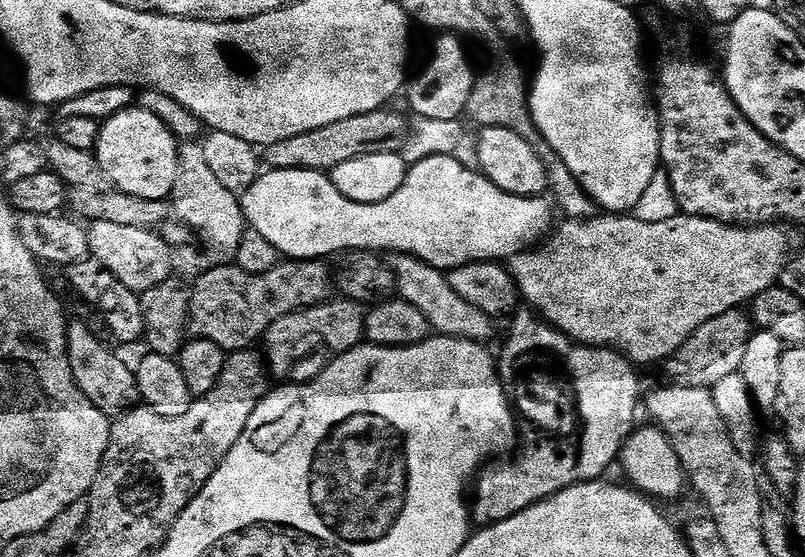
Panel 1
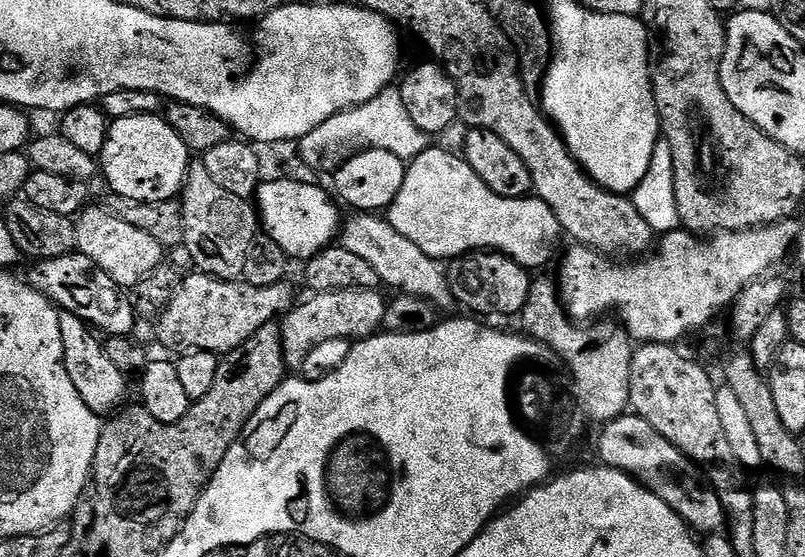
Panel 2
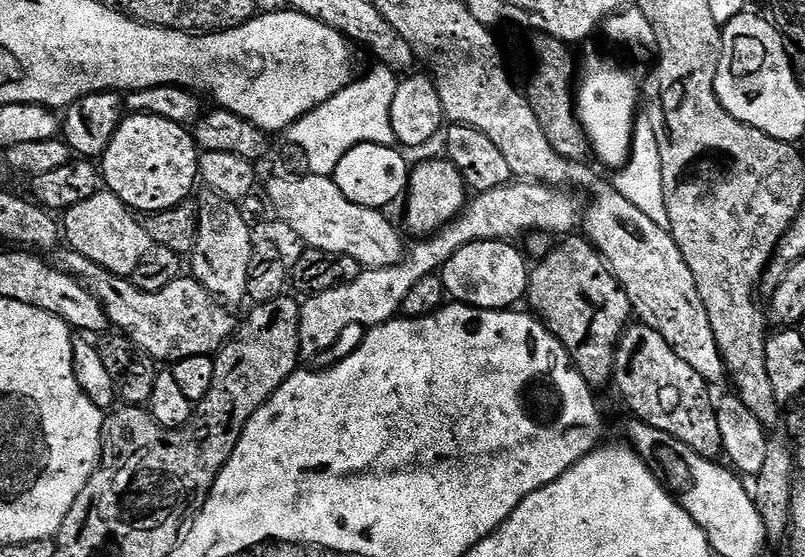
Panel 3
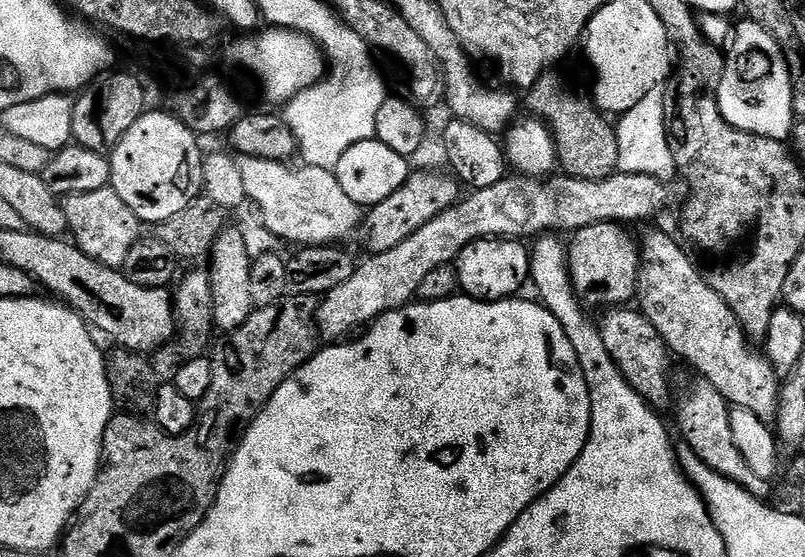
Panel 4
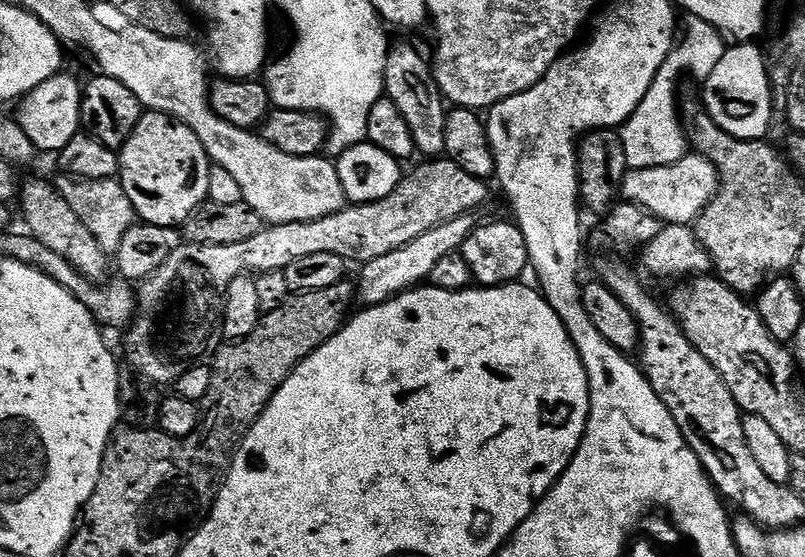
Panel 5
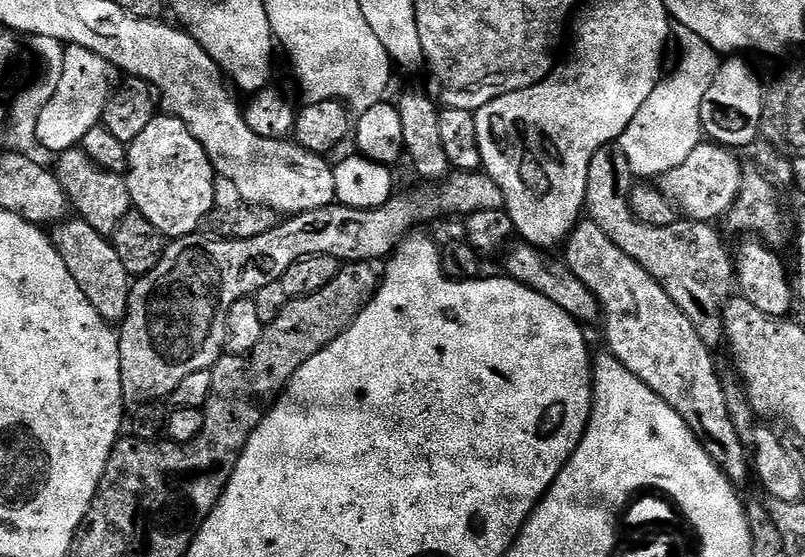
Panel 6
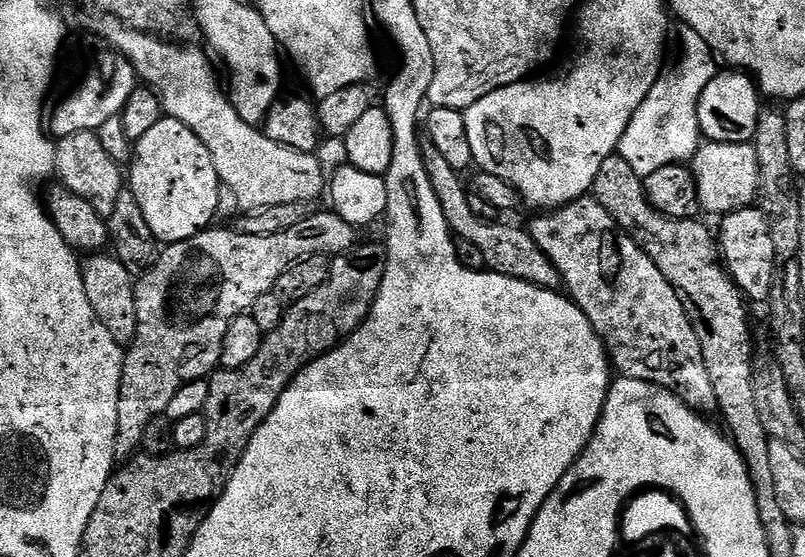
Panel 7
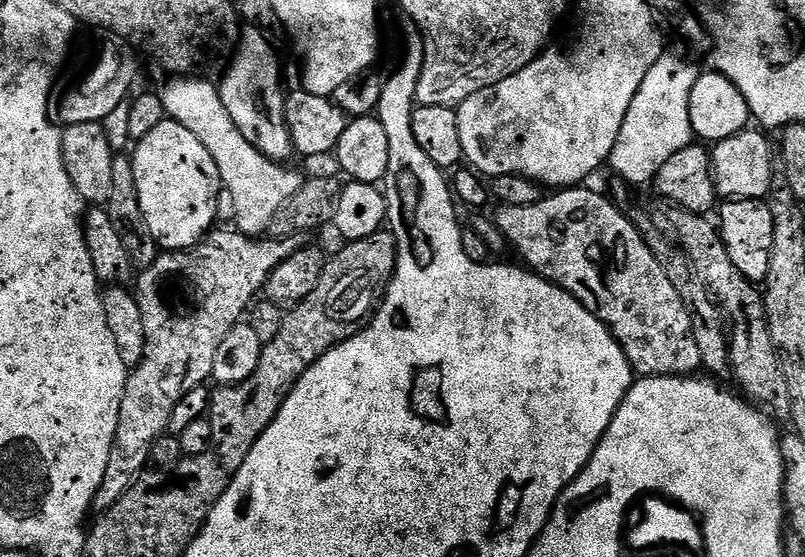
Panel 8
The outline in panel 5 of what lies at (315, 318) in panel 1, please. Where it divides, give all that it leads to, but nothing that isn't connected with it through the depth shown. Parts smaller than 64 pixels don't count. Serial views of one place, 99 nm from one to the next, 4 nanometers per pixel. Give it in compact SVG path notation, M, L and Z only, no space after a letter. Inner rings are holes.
M689 154L670 166L634 168L624 176L622 196L629 204L637 204L665 224L695 225L700 215L710 206L720 189L718 170L699 154ZM475 215L454 218L450 222L442 222L442 226L434 226L434 230L426 230L422 238L414 238L414 242L406 242L398 250L390 254L382 254L382 258L374 258L369 264L359 269L360 284L355 285L359 303L364 306L385 304L387 300L393 300L401 292L409 291L423 285L428 279L430 270L438 258L446 258L450 254L460 251L460 247L466 242L466 238L476 229L478 223Z

